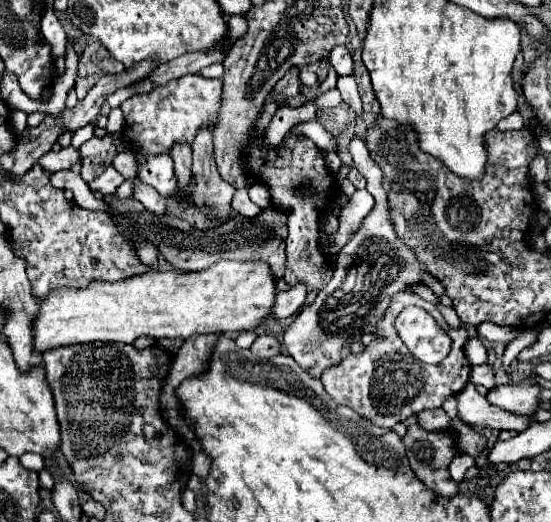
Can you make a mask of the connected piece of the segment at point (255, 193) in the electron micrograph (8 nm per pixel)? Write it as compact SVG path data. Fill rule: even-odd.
M255 183L255 185L251 185L251 187L249 187L249 199L251 199L253 203L257 203L261 209L273 205L273 203L269 201L269 189L265 187L265 183Z

